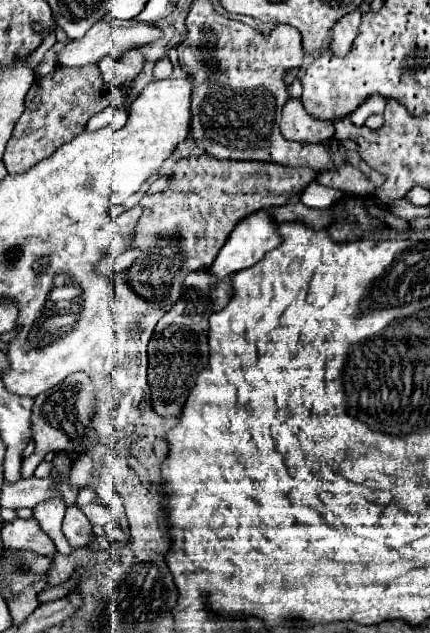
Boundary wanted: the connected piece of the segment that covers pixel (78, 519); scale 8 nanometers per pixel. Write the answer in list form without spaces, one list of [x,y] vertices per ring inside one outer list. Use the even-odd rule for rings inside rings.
[[[75,505],[67,507],[65,519],[63,519],[63,533],[65,533],[67,541],[71,543],[71,547],[75,547],[75,549],[85,547],[89,531],[91,531],[91,523],[85,517],[85,513]]]

